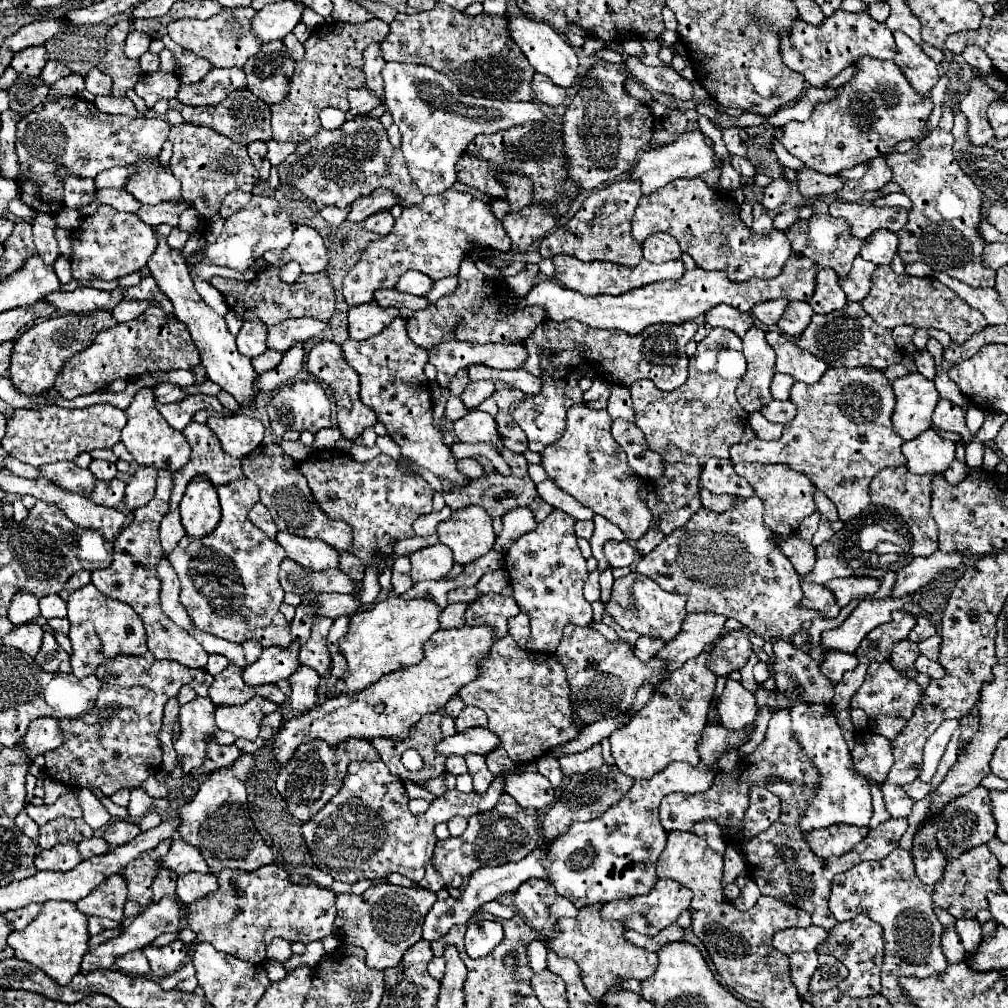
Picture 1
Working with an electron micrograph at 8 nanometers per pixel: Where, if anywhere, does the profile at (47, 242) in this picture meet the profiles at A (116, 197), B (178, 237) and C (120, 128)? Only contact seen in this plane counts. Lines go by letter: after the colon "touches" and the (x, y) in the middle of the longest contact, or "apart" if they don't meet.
A: apart
B: apart
C: touches (44, 213)

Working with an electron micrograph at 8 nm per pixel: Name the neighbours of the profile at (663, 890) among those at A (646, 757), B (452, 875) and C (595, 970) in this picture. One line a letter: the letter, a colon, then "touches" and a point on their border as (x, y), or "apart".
A: apart
B: apart
C: touches (611, 918)

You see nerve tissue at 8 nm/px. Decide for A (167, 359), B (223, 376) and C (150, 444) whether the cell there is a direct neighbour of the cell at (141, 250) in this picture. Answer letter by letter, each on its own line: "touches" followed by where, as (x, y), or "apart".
A: apart
B: touches (154, 249)
C: apart

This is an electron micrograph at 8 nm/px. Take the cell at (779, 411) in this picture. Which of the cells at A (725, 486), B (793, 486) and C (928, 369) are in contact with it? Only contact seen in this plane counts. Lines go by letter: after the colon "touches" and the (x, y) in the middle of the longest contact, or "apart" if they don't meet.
A: apart
B: apart
C: apart

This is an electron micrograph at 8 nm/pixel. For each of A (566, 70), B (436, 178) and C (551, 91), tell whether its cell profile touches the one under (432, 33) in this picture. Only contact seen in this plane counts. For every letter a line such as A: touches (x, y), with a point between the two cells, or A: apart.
A: touches (518, 46)
B: touches (457, 84)
C: touches (532, 89)

